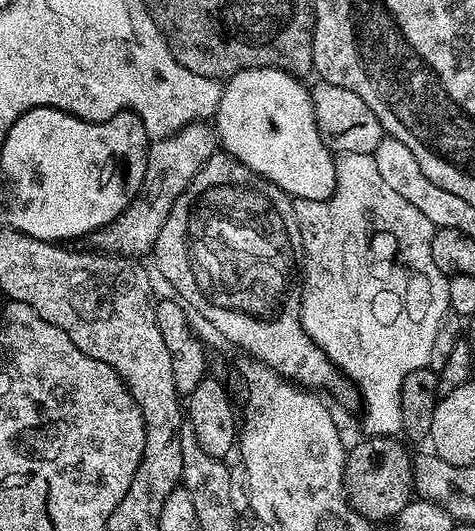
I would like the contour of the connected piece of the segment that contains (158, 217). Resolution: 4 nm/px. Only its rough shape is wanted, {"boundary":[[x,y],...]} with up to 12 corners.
{"boundary":[[194,121],[151,141],[145,179],[96,250],[142,258],[173,203],[220,148]]}

